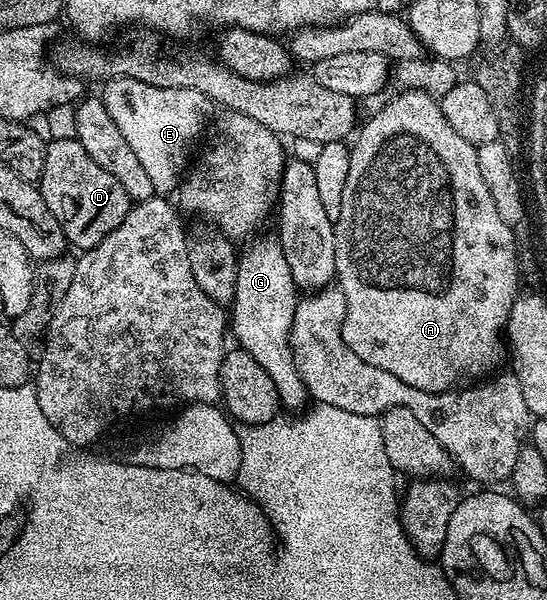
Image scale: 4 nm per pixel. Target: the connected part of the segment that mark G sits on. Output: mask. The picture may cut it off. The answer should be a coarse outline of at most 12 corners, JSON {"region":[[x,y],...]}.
{"region":[[279,239],[239,257],[235,343],[281,405],[309,395],[290,343],[298,289]]}

